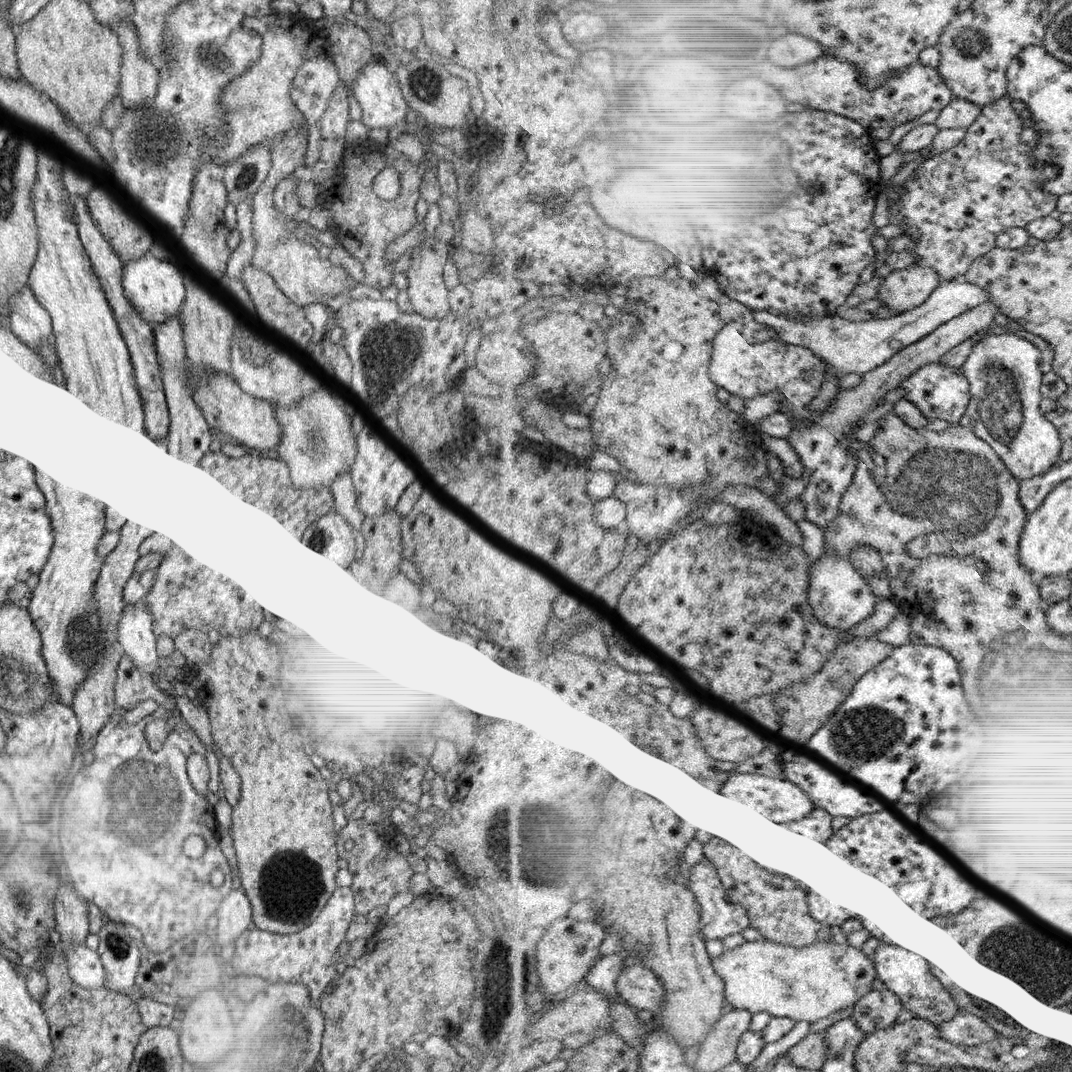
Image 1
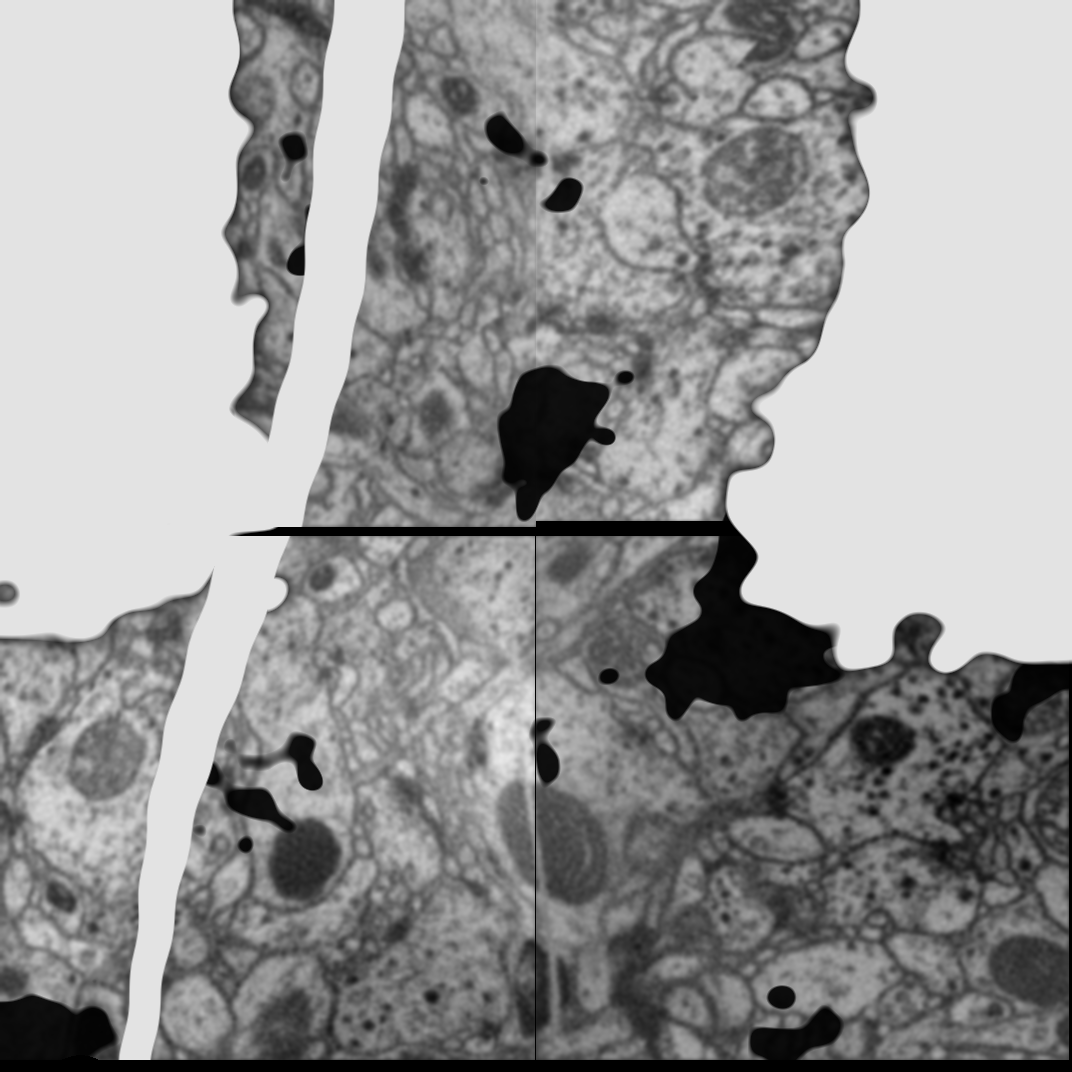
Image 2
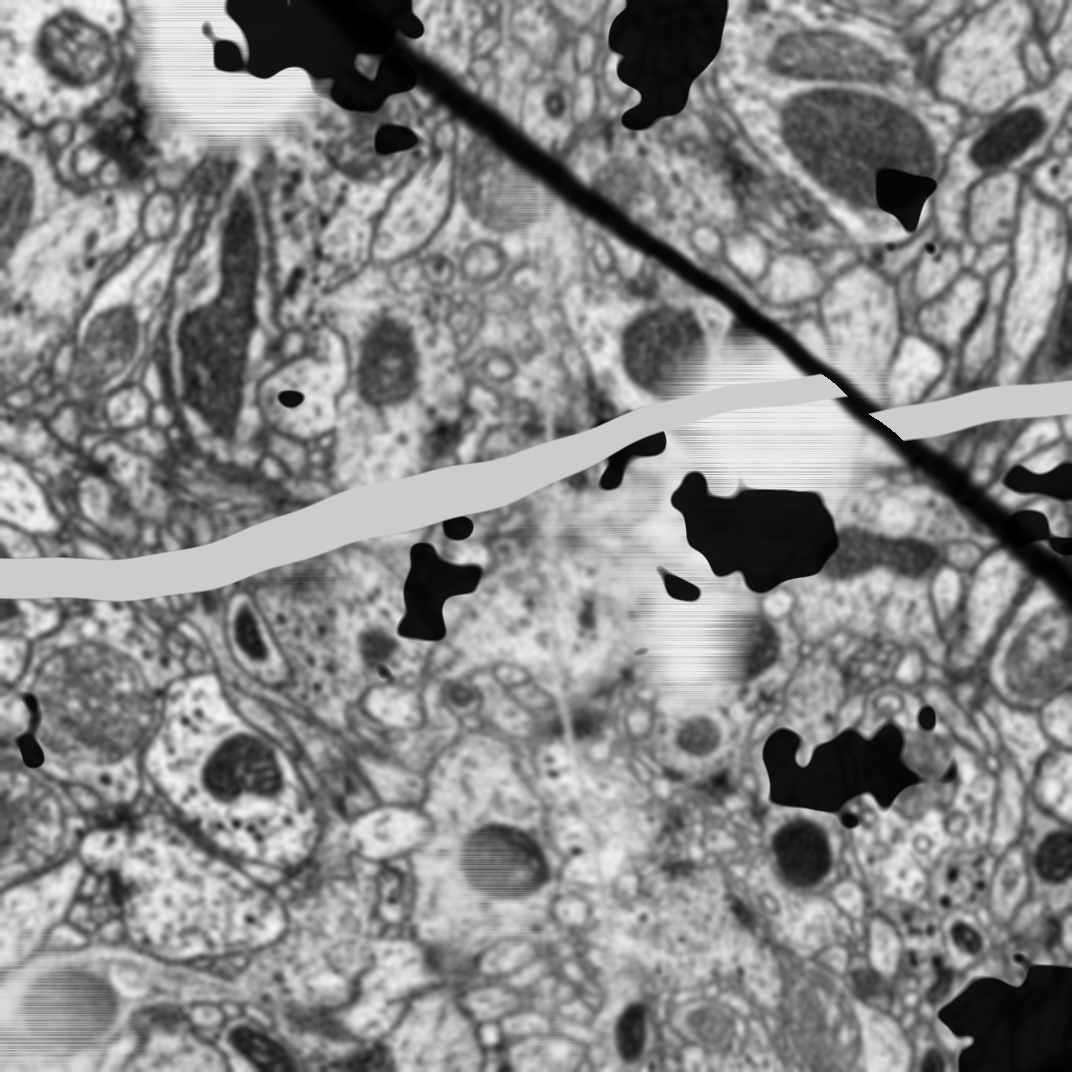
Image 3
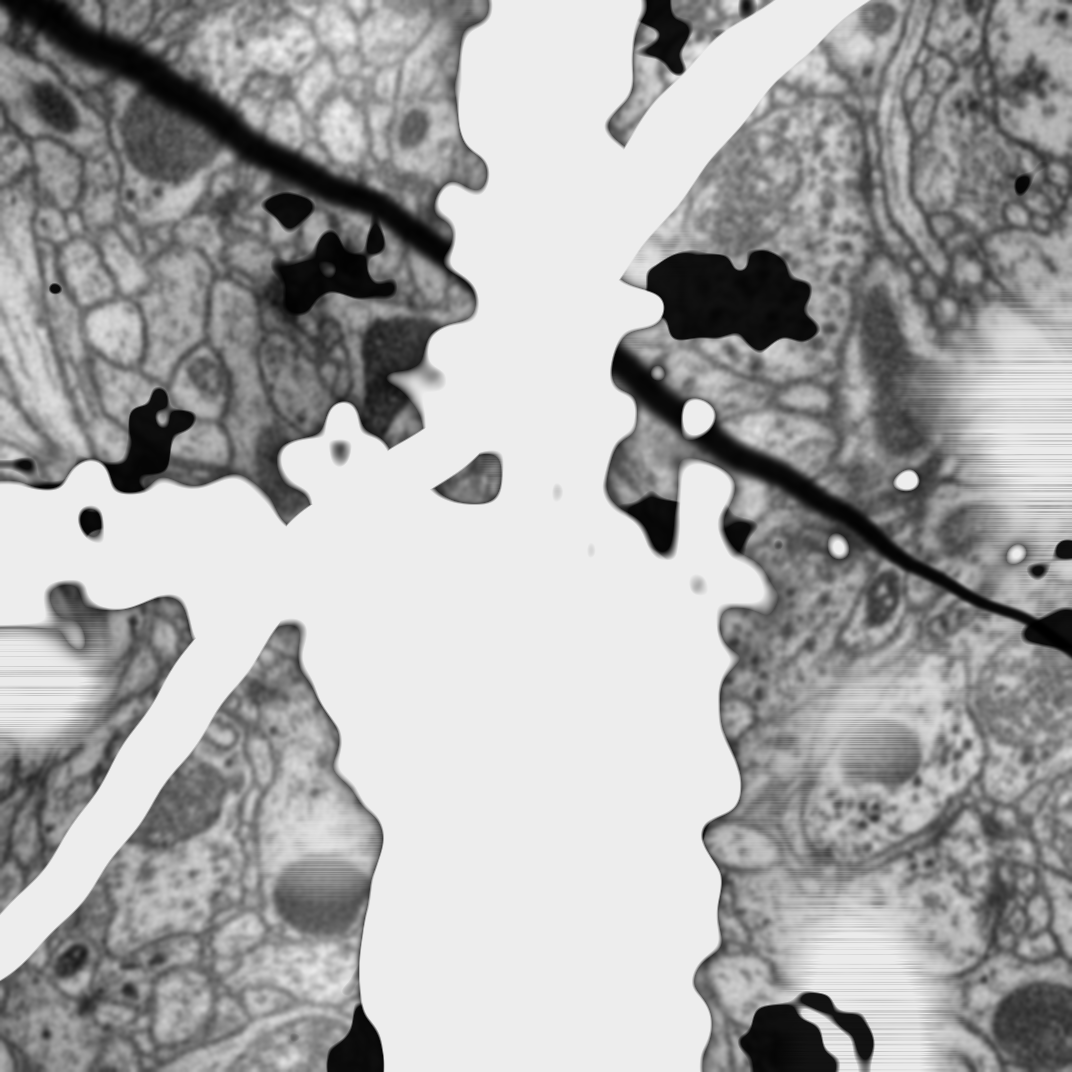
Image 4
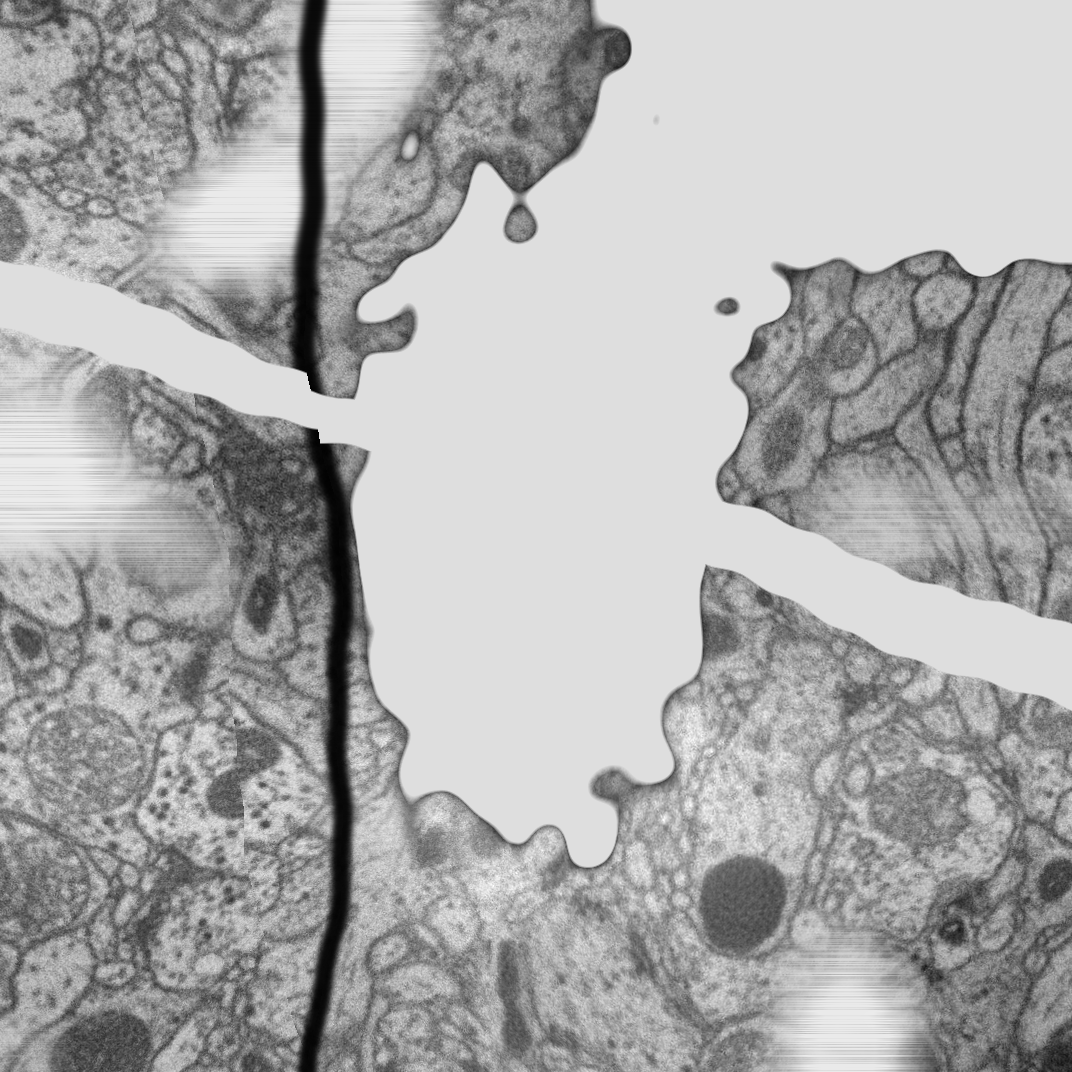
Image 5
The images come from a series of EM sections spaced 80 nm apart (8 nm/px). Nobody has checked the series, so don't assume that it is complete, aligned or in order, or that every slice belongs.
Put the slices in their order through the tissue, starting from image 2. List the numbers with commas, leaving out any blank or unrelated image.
2, 1, 5, 4, 3

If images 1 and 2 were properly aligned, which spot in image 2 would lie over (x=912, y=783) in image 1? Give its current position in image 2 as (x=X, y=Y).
(x=928, y=787)

